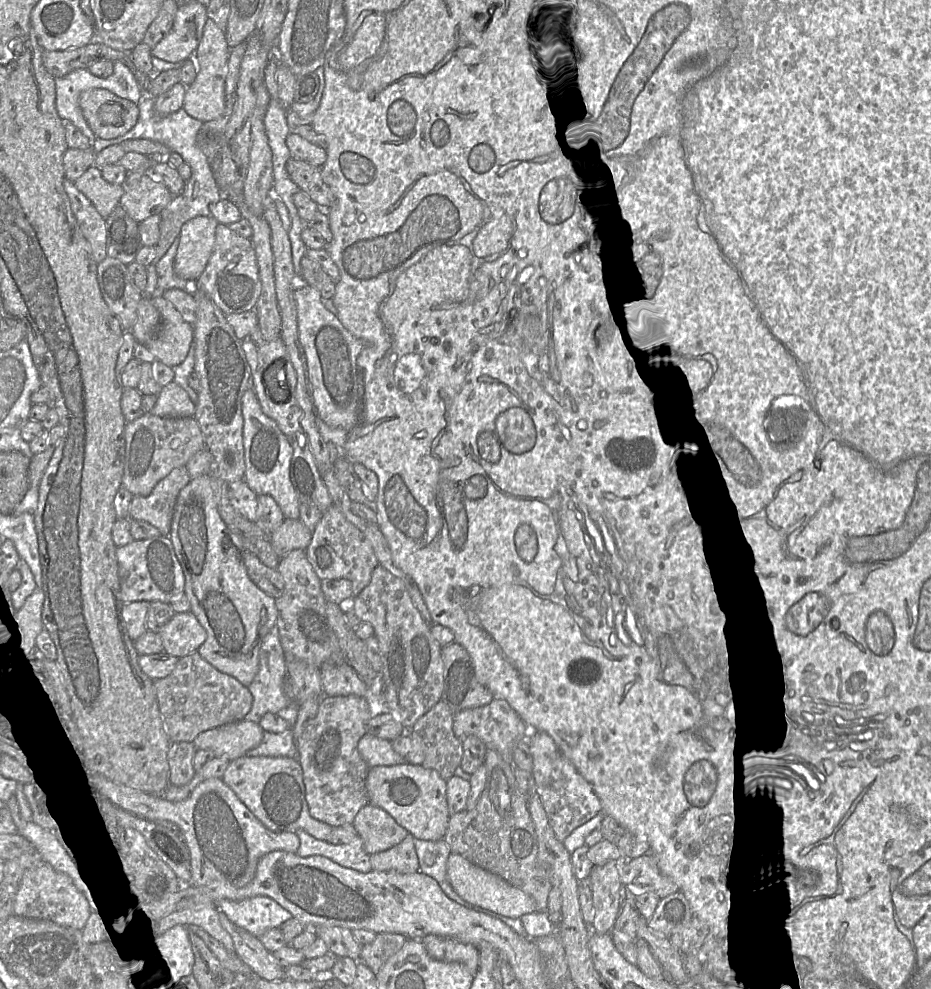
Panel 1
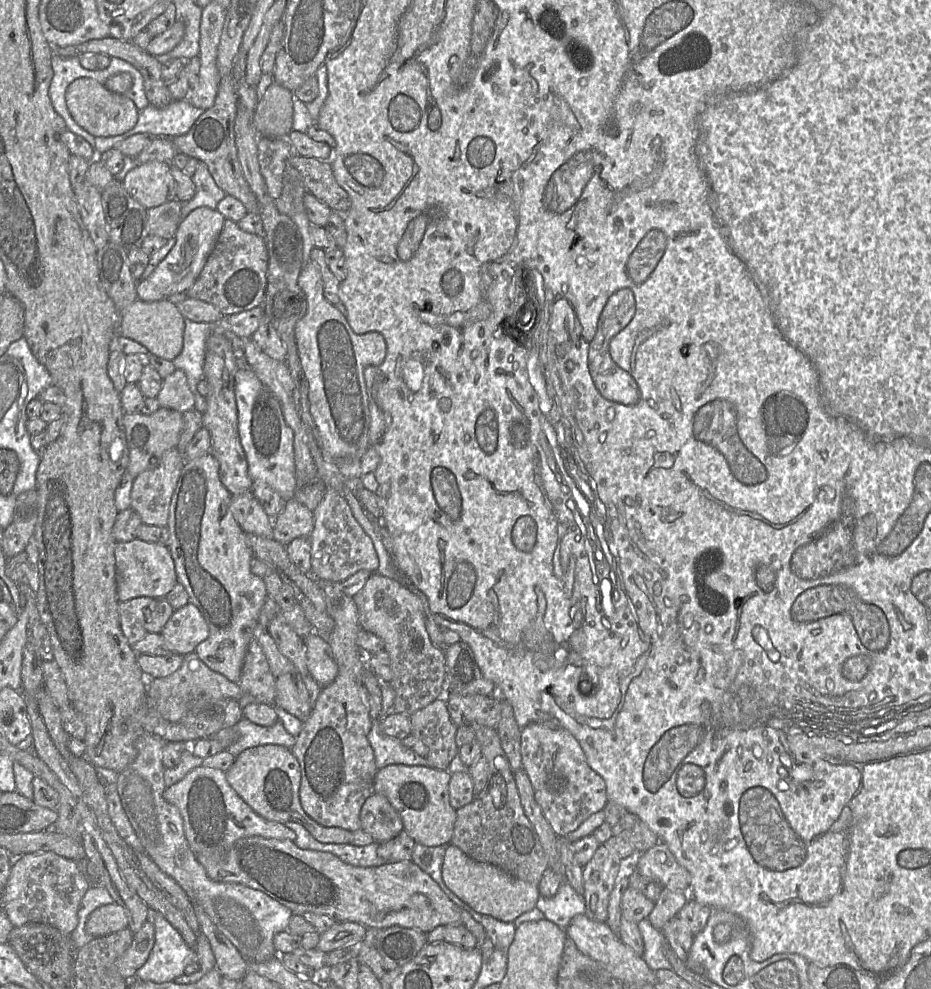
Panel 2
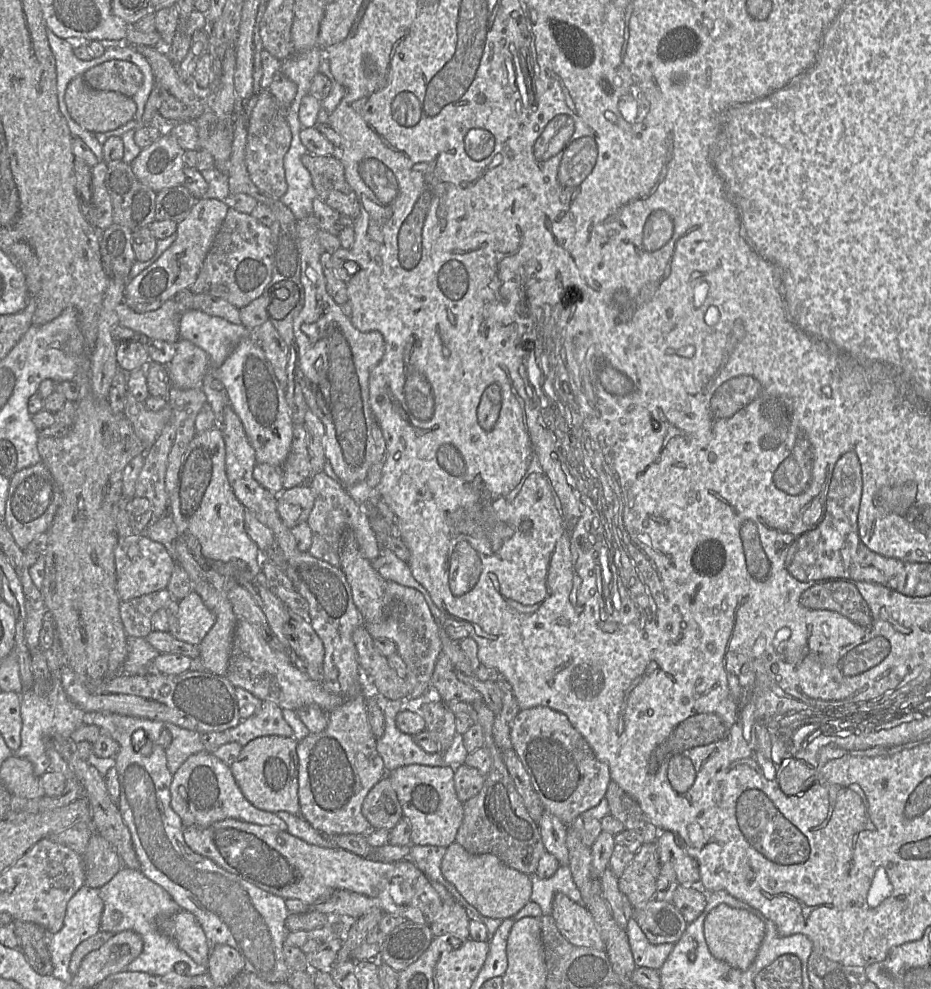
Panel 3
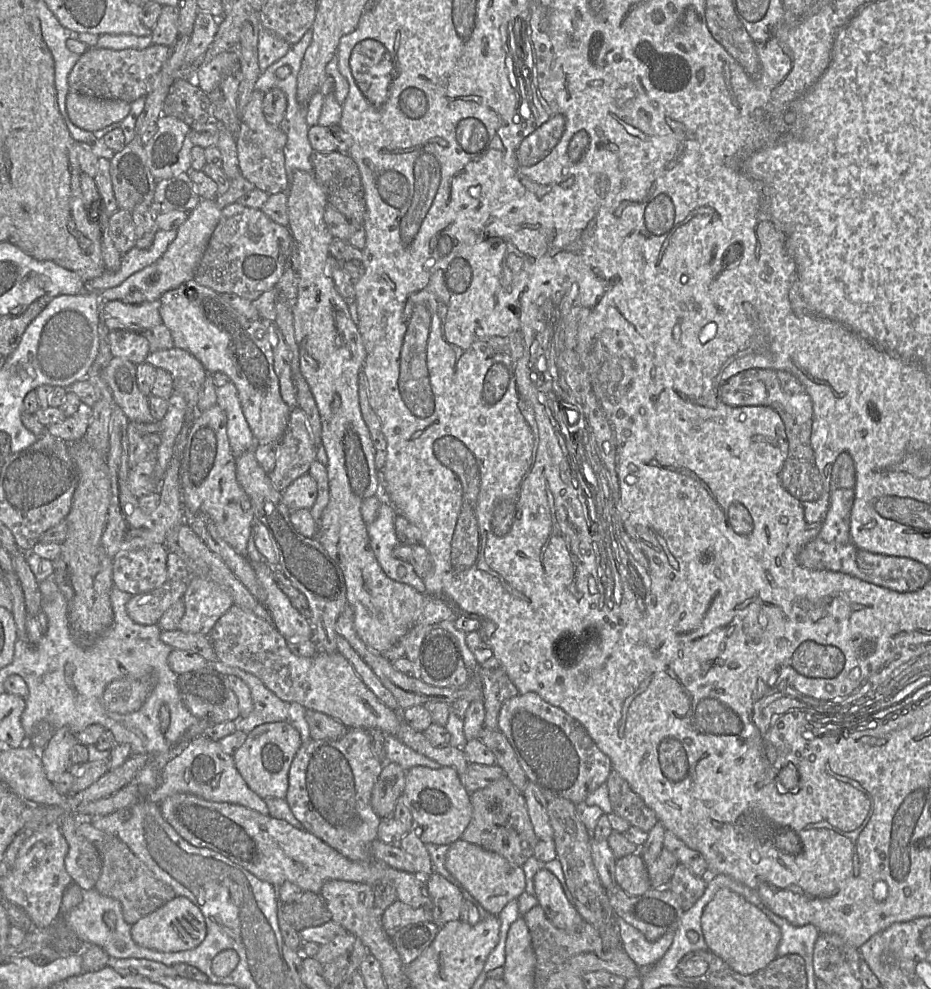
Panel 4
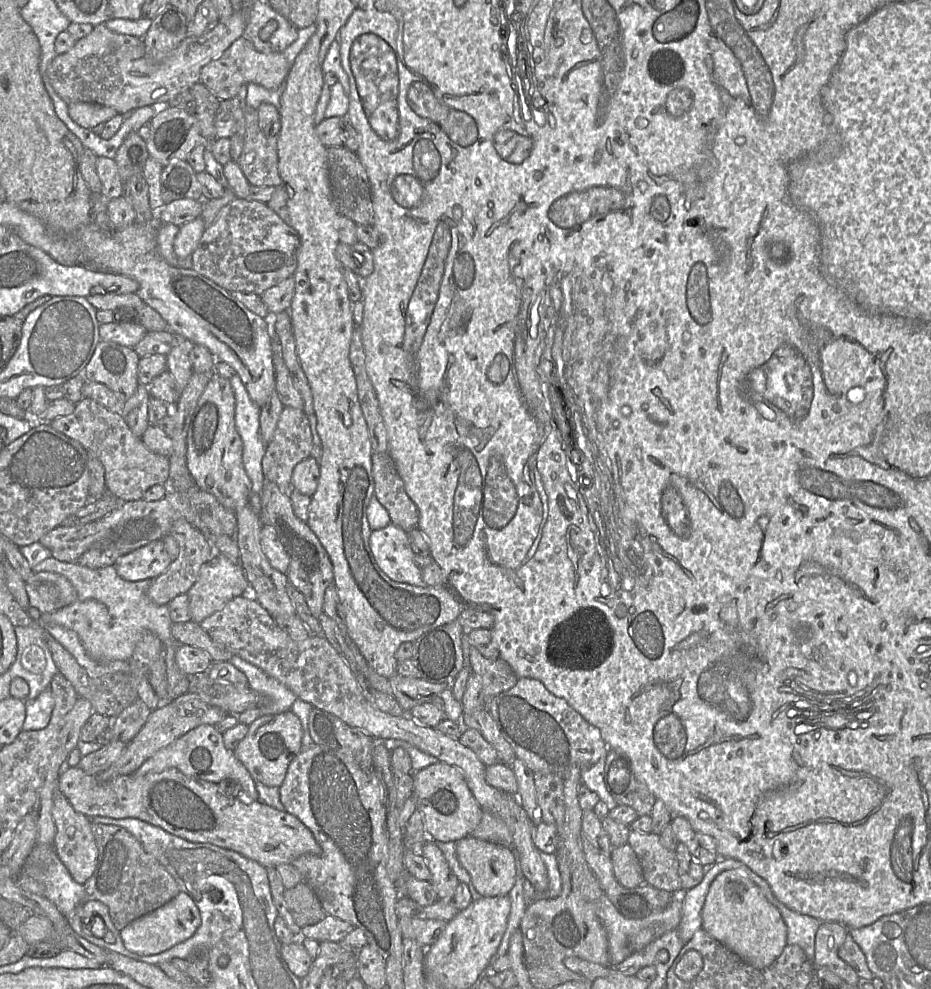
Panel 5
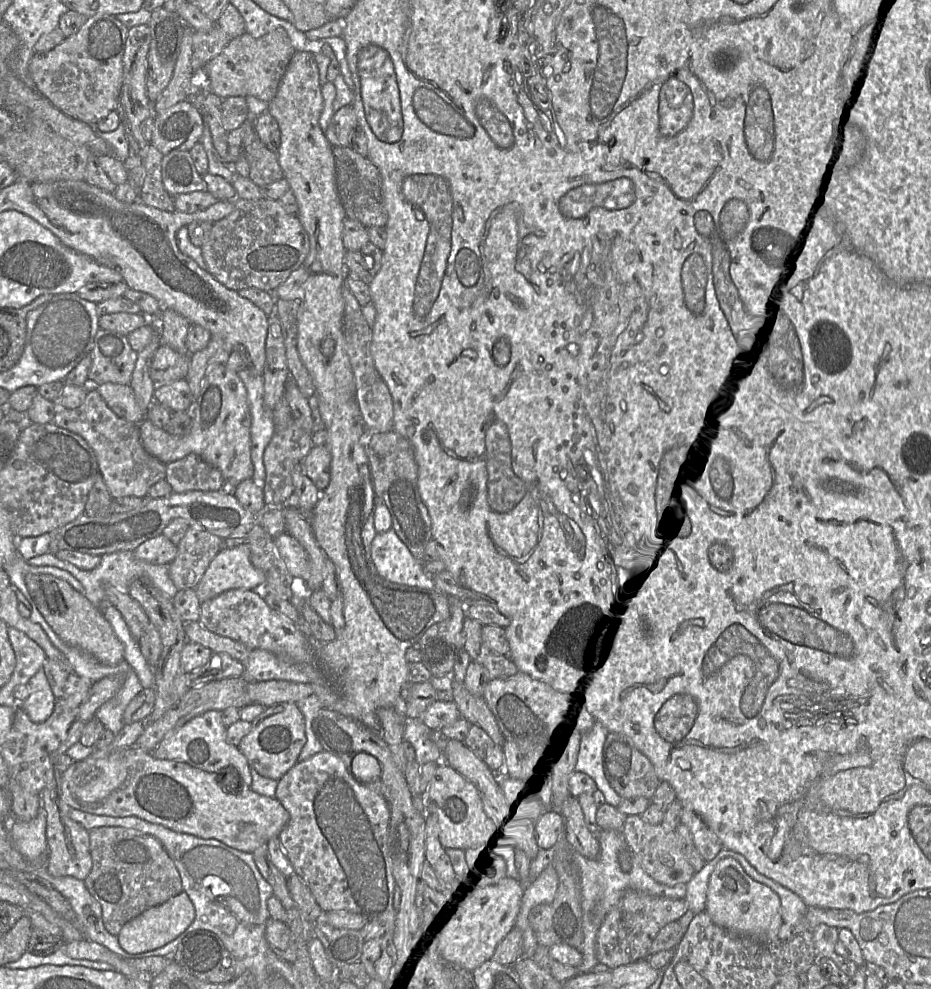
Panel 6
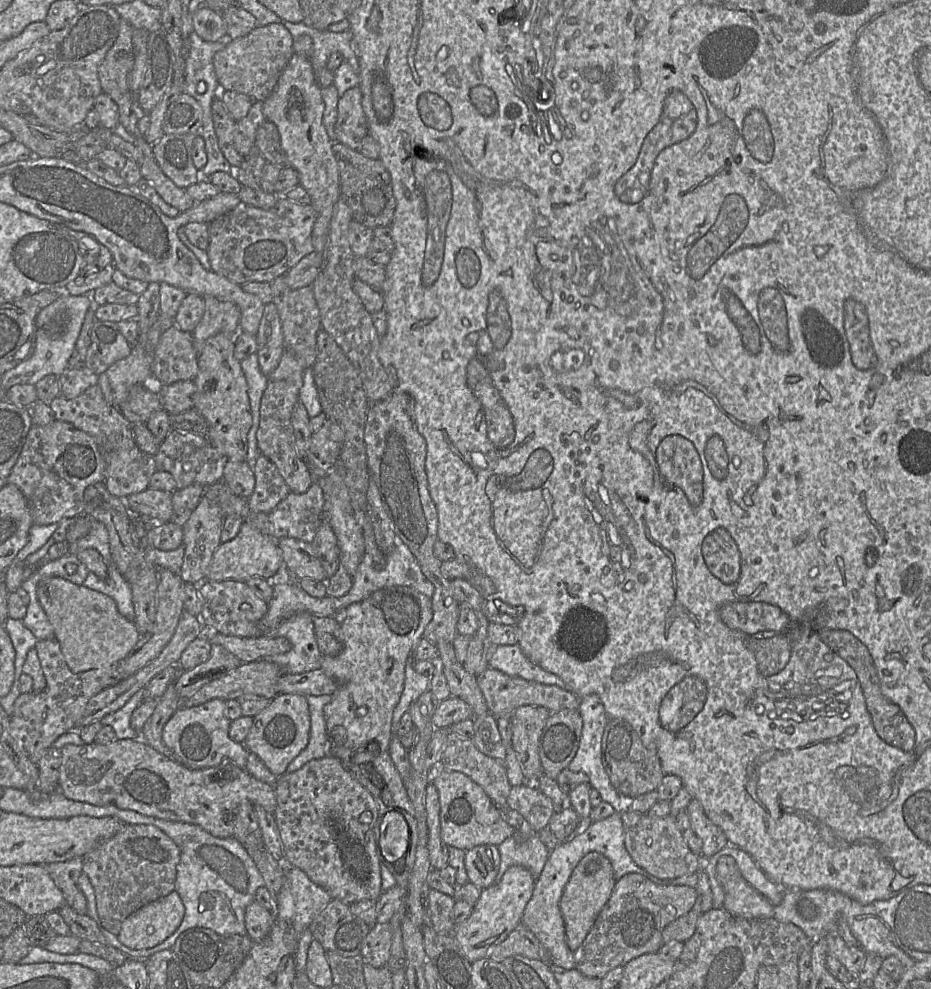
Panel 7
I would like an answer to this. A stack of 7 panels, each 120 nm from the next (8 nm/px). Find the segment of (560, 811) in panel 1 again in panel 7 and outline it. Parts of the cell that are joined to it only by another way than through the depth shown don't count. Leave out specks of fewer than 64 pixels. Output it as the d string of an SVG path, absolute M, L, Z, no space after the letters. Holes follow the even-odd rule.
M491 667L479 674L476 680L485 698L488 710L496 720L498 717L511 720L515 710L524 705L544 707L550 714L564 709L579 710L580 699L567 689L556 685L546 685L519 677L511 677Z

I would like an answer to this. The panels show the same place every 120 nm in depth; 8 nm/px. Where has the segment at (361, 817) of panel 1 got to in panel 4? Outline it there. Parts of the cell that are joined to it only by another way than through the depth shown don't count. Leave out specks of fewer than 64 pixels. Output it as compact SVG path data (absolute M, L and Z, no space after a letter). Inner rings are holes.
M384 763L370 800L373 811L381 819L393 816L397 801L404 791L405 780L406 771L400 765Z

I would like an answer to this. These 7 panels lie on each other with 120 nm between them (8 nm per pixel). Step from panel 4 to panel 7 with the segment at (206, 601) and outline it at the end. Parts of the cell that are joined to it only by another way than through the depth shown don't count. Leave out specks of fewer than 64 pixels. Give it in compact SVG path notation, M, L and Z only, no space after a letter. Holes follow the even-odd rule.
M243 522L235 538L221 543L213 554L207 580L236 580L245 582L251 577L272 578L283 565L281 549L277 540L265 535L248 522Z

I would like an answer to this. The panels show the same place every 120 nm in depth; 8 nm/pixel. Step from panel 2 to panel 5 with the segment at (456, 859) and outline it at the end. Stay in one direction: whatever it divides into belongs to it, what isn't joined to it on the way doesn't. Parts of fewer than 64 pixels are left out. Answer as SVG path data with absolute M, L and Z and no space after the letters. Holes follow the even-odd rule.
M471 836L462 838L455 844L456 855L460 864L467 870L475 889L482 897L509 894L517 879L513 848Z

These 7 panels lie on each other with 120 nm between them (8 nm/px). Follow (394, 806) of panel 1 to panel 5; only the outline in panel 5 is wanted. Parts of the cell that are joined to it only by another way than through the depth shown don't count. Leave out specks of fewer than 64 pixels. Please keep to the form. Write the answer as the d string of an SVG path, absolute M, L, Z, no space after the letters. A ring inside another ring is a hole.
M438 762L413 775L416 809L424 818L429 838L440 842L457 842L471 834L481 821L483 809L469 789L463 774L455 767Z

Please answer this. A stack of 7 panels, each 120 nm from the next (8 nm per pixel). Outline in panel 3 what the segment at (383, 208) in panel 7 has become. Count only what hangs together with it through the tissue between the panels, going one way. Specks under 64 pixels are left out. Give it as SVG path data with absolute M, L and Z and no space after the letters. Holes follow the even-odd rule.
M306 152L301 160L311 174L317 197L340 215L355 219L360 212L360 202L346 180L339 157L336 154L317 156Z

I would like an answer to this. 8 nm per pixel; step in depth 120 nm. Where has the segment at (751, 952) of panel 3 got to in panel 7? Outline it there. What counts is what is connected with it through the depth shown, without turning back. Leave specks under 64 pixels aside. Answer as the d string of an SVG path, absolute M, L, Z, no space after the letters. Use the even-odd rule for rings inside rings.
M722 856L716 875L724 891L723 909L735 917L763 919L774 915L774 906L741 875L732 856Z

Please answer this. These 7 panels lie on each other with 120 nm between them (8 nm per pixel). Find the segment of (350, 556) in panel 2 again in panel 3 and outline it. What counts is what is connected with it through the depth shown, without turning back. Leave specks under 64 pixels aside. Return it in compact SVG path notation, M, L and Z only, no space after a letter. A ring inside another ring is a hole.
M324 471L312 476L308 483L314 494L314 506L307 520L312 531L312 544L308 552L318 559L339 567L341 537L346 529L351 529L361 554L371 561L377 559L379 556L378 542L370 526L368 515L353 500L342 483L338 479L331 478Z

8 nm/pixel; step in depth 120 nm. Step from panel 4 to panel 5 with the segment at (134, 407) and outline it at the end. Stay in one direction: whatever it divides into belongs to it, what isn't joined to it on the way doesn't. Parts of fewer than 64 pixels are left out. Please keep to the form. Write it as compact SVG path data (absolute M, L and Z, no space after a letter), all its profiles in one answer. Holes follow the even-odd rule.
M100 340L86 365L85 380L106 385L124 404L139 385L139 361L133 348Z

